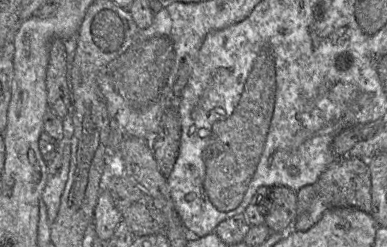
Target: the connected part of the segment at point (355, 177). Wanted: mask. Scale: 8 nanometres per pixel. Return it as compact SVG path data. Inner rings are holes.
M350 156L338 158L312 186L315 187L315 197L309 208L297 216L293 224L296 231L308 231L327 210L333 208L355 208L371 214L371 175L367 159Z

